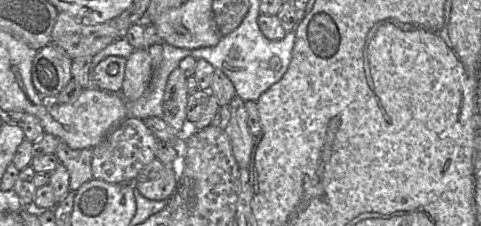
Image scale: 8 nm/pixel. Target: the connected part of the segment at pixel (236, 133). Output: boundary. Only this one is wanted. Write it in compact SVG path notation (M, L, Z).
M235 95L230 104L231 116L224 129L229 137L233 155L239 168L249 168L254 136L247 125L245 101Z

